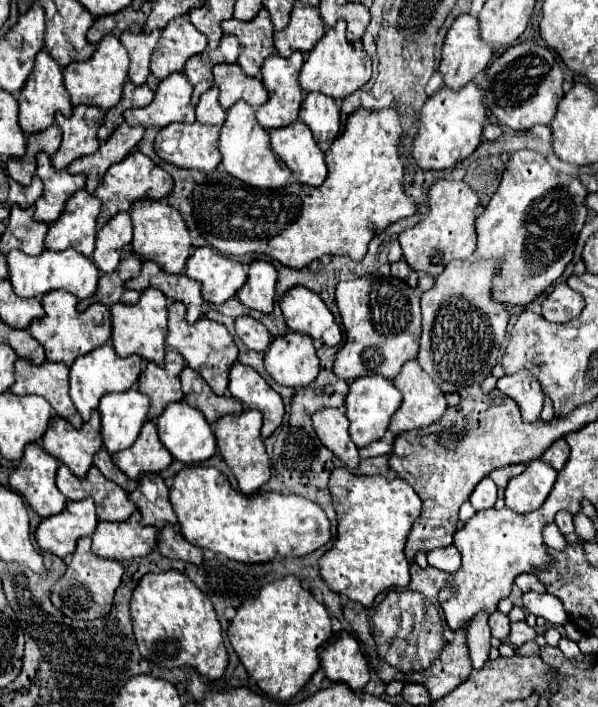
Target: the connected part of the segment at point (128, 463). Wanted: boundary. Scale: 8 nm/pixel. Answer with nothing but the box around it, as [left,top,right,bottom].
[113,421,173,479]

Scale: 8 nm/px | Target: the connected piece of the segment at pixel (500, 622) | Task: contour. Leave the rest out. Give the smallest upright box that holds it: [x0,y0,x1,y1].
[489,611,509,641]

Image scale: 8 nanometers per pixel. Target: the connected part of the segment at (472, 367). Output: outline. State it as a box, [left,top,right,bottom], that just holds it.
[417,261,509,393]

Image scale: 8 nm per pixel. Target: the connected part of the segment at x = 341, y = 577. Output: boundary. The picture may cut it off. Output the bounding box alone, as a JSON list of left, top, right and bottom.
[319,467,421,607]

